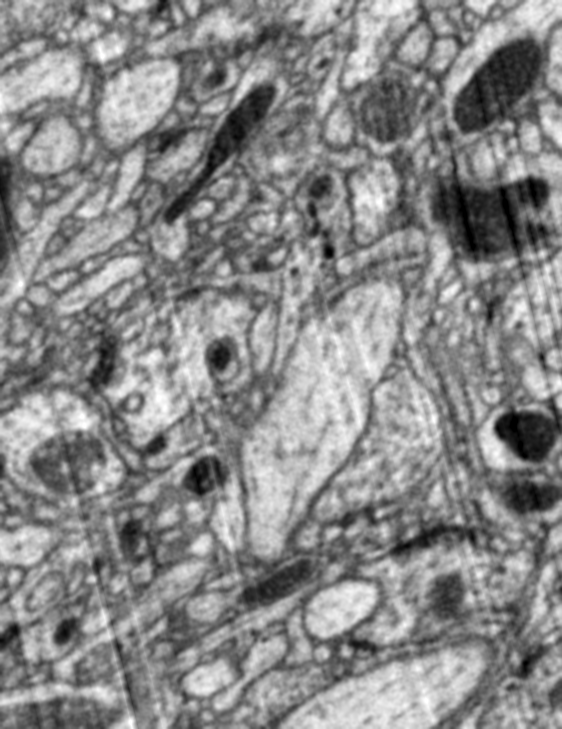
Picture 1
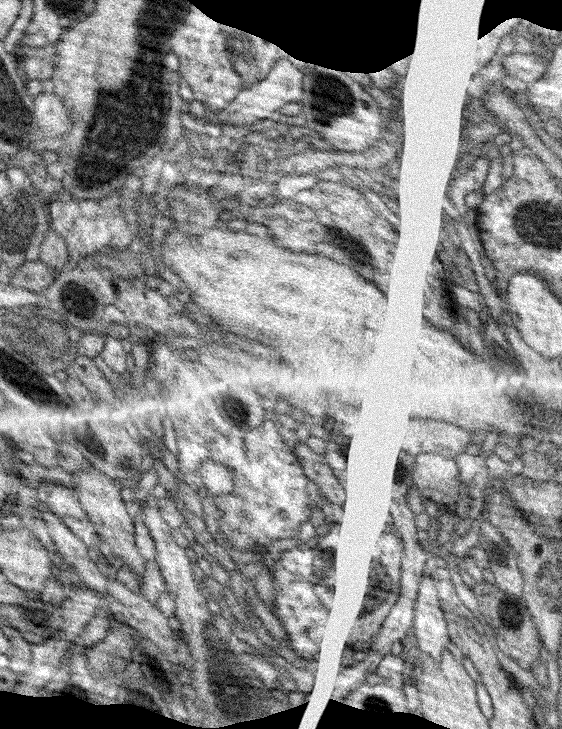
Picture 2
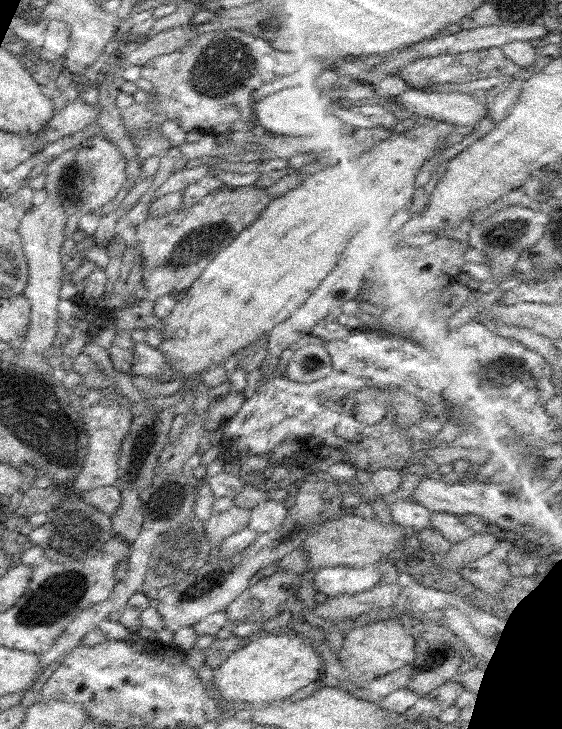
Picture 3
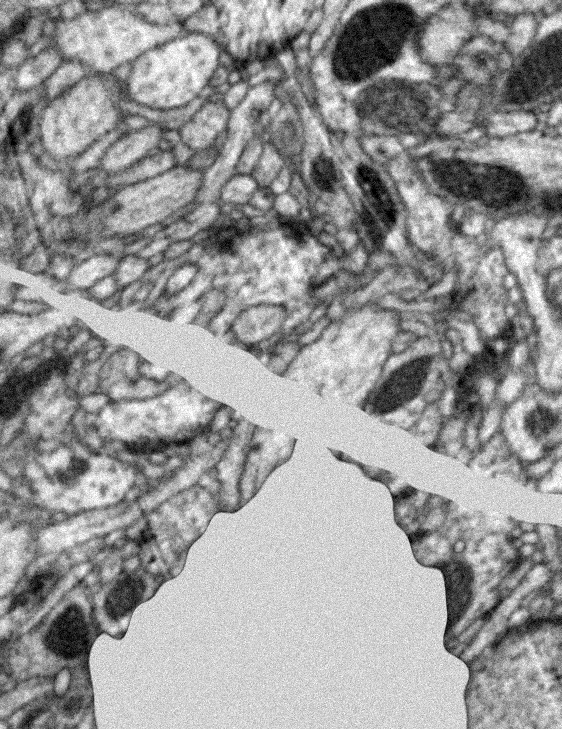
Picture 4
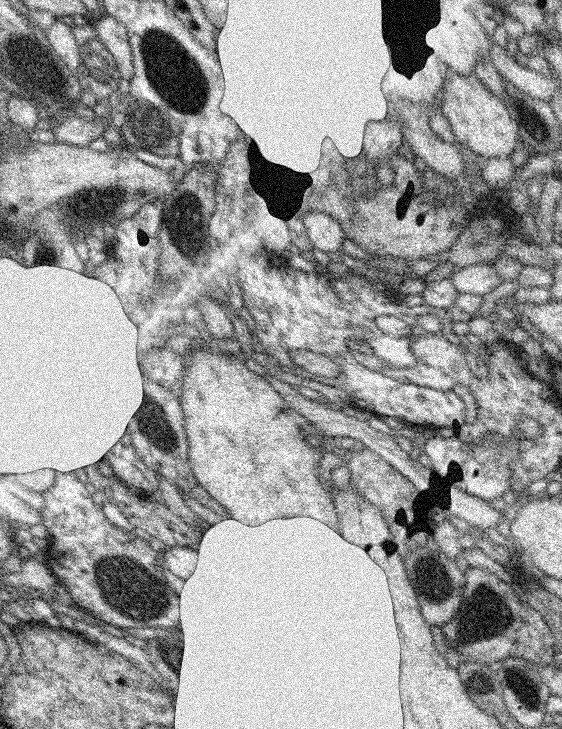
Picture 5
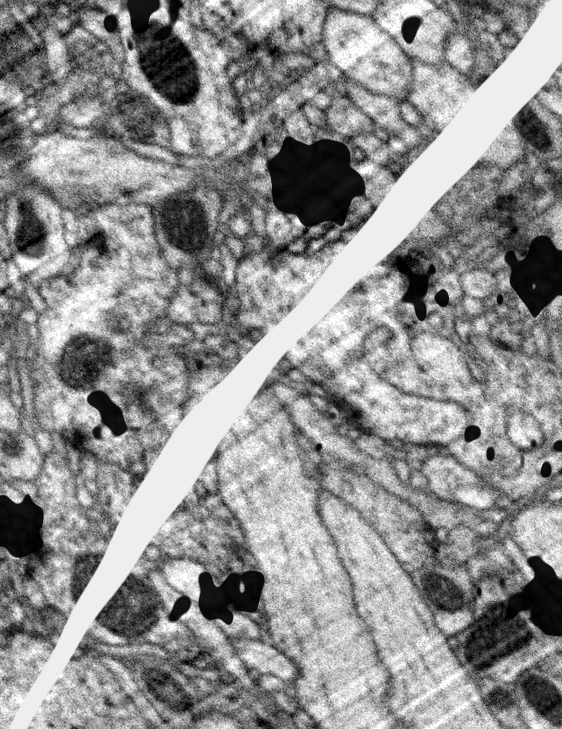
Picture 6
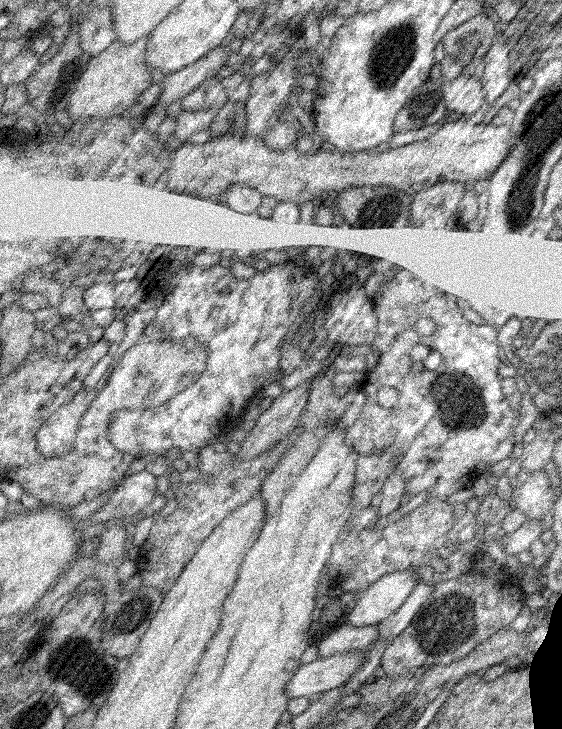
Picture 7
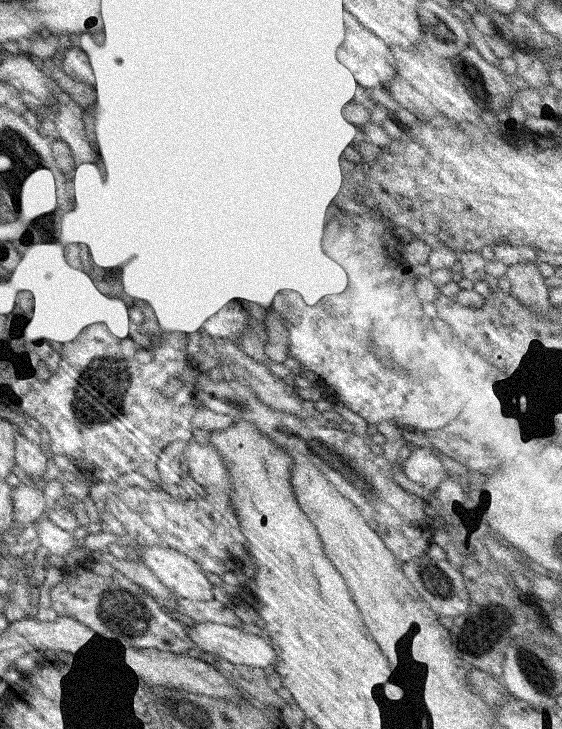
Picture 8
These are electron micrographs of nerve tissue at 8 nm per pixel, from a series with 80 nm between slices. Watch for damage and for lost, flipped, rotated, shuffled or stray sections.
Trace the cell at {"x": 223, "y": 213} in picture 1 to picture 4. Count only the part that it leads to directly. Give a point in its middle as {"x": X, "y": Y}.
{"x": 272, "y": 162}

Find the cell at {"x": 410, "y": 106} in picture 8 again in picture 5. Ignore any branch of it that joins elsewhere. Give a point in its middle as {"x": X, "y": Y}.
{"x": 477, "y": 118}

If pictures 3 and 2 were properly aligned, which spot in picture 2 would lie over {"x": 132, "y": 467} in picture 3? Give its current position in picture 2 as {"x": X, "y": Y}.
{"x": 93, "y": 254}

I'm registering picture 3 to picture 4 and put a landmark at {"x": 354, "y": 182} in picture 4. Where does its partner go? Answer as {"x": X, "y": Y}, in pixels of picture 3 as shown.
{"x": 144, "y": 479}

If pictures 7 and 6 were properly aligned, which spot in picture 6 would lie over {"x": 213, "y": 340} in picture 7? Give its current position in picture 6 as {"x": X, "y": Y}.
{"x": 359, "y": 332}

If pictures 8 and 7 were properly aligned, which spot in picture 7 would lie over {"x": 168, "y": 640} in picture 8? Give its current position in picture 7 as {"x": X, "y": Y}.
{"x": 404, "y": 658}

